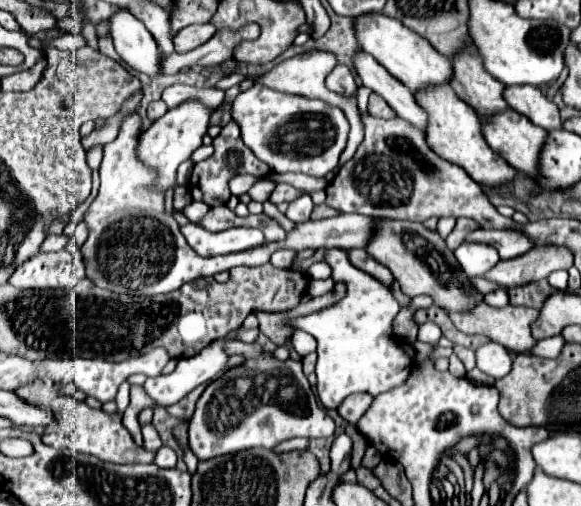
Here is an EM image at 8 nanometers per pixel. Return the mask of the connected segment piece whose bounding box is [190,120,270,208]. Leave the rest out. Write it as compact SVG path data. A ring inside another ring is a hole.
M230 120L230 122L222 128L222 132L214 138L212 146L214 146L214 154L212 154L208 160L198 162L198 164L194 166L194 172L192 172L190 190L192 190L192 198L194 198L194 200L202 200L202 202L206 202L206 204L212 206L212 208L214 208L214 206L222 206L222 204L226 204L228 198L232 196L228 182L230 182L236 174L252 174L252 176L256 176L256 178L262 178L262 176L266 176L266 174L270 172L270 166L266 166L262 160L254 158L252 150L242 142L242 138L240 138L240 126L238 126L234 120Z

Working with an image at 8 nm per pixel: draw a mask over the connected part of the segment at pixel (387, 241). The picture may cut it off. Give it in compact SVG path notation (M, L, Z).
M386 220L382 234L378 234L378 242L374 242L374 246L366 246L366 250L392 270L394 278L402 286L402 292L410 298L426 294L434 300L434 306L446 312L470 312L484 300L482 292L474 288L470 278L466 278L462 272L462 266L458 266L458 260L446 242L436 232L424 228L420 222Z

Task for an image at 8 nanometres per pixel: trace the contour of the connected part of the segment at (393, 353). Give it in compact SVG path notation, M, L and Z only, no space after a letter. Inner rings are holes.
M328 250L326 262L332 266L332 278L346 282L346 296L320 312L286 320L286 326L300 328L316 338L318 400L324 408L338 408L348 394L368 392L378 396L402 386L414 368L414 360L402 344L396 344L392 322L400 312L400 306L390 290L370 274L350 266L346 250Z

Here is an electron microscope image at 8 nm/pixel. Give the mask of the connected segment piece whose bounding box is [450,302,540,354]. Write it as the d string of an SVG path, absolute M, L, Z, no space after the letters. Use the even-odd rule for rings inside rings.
M482 302L482 306L478 306L478 310L474 310L474 314L450 314L454 326L470 336L486 336L492 342L498 342L506 348L510 348L512 352L520 354L520 352L530 352L536 346L536 338L532 336L532 324L538 320L538 310L534 308L524 308L524 306L506 306L506 308L490 308Z

